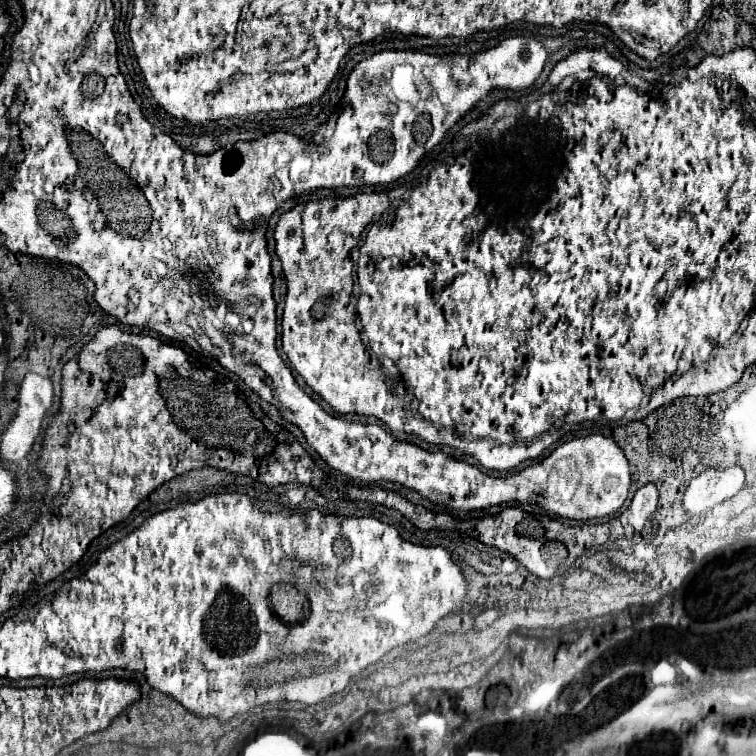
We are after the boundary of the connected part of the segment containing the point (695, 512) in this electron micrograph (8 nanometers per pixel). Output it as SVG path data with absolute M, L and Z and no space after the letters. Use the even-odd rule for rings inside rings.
M732 466L726 470L704 470L690 482L684 494L684 508L692 516L700 516L706 510L712 510L716 504L732 498L742 488L744 470L740 466Z

